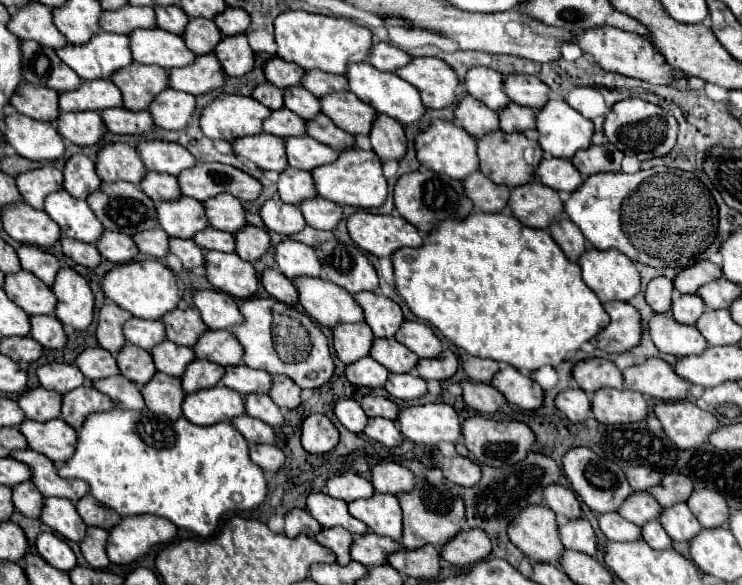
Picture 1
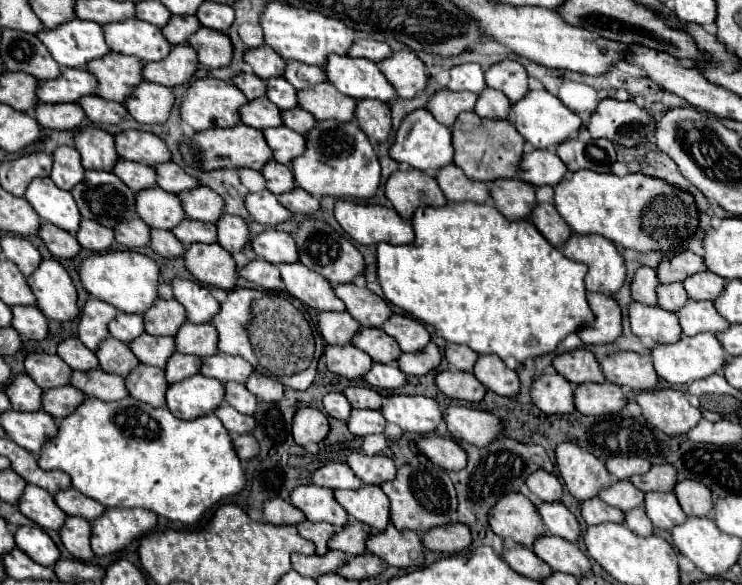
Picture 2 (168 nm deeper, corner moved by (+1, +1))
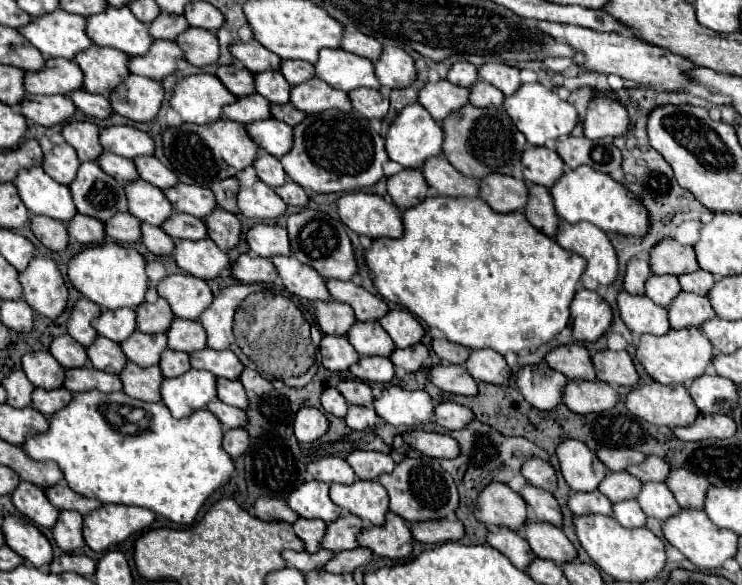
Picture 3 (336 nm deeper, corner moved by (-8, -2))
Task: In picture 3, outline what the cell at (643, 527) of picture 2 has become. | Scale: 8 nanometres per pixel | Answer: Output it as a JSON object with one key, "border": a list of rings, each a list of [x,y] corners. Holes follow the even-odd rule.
{"border":[[[625,500],[625,502],[613,504],[613,516],[619,524],[623,524],[627,528],[645,526],[645,518],[647,518],[635,500]]]}

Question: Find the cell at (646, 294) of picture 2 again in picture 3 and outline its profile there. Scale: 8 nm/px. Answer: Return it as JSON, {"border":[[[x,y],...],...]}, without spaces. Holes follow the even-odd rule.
{"border":[[[639,258],[629,260],[625,278],[623,278],[623,288],[629,294],[645,294],[645,280],[649,278],[649,274],[651,274],[651,268],[647,260],[639,260]]]}

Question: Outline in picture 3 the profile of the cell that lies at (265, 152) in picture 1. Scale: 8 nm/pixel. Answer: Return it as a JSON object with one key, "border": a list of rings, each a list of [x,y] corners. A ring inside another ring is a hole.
{"border":[[[217,120],[209,124],[189,124],[183,122],[179,128],[165,128],[161,134],[163,154],[171,162],[173,170],[193,178],[197,184],[207,186],[229,176],[237,176],[243,168],[251,166],[261,150],[245,132],[243,124],[231,120]]]}

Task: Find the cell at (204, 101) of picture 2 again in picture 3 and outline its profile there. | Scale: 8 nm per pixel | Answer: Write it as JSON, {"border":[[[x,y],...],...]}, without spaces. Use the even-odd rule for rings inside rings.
{"border":[[[213,74],[185,76],[173,86],[171,108],[183,118],[183,122],[215,122],[221,118],[223,106],[231,104],[233,94]]]}

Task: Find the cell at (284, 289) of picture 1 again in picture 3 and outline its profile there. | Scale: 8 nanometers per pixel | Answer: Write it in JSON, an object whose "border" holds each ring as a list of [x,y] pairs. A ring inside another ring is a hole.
{"border":[[[241,254],[233,268],[231,274],[239,280],[239,282],[275,282],[277,278],[277,270],[273,268],[271,260],[259,258],[259,256],[251,256],[251,254]]]}

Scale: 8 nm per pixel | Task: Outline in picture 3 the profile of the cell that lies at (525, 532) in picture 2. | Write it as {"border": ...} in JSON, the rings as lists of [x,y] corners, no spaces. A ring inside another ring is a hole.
{"border":[[[487,484],[477,496],[475,518],[479,522],[483,522],[485,526],[489,526],[489,528],[493,528],[493,526],[507,526],[511,530],[521,530],[523,524],[527,522],[527,504],[507,484]]]}

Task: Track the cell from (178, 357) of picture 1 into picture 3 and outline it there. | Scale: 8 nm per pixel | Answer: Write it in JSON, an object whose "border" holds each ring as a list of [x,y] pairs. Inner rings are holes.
{"border":[[[139,330],[129,336],[129,340],[123,340],[121,344],[123,354],[141,366],[155,366],[159,364],[161,352],[167,348],[167,336],[165,334],[143,334]]]}

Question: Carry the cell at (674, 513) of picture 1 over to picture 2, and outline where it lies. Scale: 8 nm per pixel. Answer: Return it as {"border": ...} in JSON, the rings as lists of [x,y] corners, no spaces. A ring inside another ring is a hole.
{"border":[[[648,493],[644,509],[654,527],[664,531],[670,531],[674,525],[680,525],[688,519],[686,513],[682,513],[674,493]]]}

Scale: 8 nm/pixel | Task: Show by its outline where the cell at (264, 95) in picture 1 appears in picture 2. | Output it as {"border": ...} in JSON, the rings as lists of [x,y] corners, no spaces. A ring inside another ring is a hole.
{"border":[[[240,73],[232,79],[232,83],[252,101],[256,97],[266,97],[266,89],[264,89],[264,81],[252,73]]]}

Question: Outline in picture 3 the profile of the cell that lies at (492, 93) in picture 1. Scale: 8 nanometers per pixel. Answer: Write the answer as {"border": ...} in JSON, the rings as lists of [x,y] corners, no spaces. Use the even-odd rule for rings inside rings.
{"border":[[[465,60],[453,62],[451,68],[449,68],[449,72],[447,72],[447,80],[451,84],[465,86],[465,88],[469,88],[477,78],[479,78],[477,76],[477,68],[471,62],[465,62]]]}

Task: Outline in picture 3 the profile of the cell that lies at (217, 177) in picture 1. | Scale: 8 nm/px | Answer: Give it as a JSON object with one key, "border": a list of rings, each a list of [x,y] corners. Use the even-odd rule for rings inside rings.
{"border":[[[139,156],[135,162],[135,168],[139,172],[139,176],[147,182],[151,182],[157,188],[171,188],[173,184],[177,184],[177,176],[163,166],[155,156]]]}

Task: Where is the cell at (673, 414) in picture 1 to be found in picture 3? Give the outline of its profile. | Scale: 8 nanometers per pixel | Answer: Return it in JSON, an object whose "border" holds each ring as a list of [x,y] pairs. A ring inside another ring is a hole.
{"border":[[[649,382],[635,386],[627,394],[629,412],[655,426],[689,426],[695,422],[699,410],[689,392],[681,384]]]}

